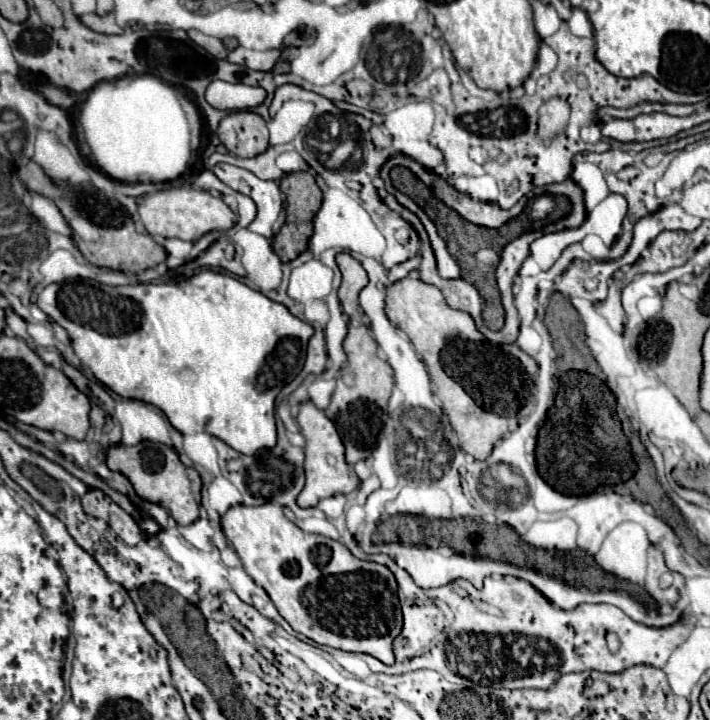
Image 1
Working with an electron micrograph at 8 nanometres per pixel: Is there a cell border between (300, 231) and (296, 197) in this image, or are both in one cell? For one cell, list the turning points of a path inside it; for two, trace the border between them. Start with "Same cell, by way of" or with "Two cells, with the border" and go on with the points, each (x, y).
Same cell, by way of (299, 214)

